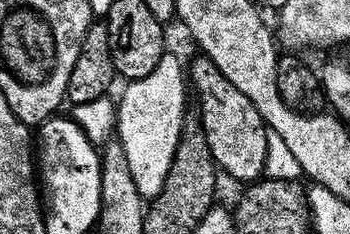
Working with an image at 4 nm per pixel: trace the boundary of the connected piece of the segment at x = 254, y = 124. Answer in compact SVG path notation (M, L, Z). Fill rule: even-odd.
M197 54L190 64L187 64L187 80L191 85L191 92L197 95L201 103L199 117L205 128L207 145L210 147L214 162L222 173L225 172L233 180L256 182L265 176L267 162L267 134L263 118L259 118L259 110L251 106L243 93L235 90L223 74L203 54Z

